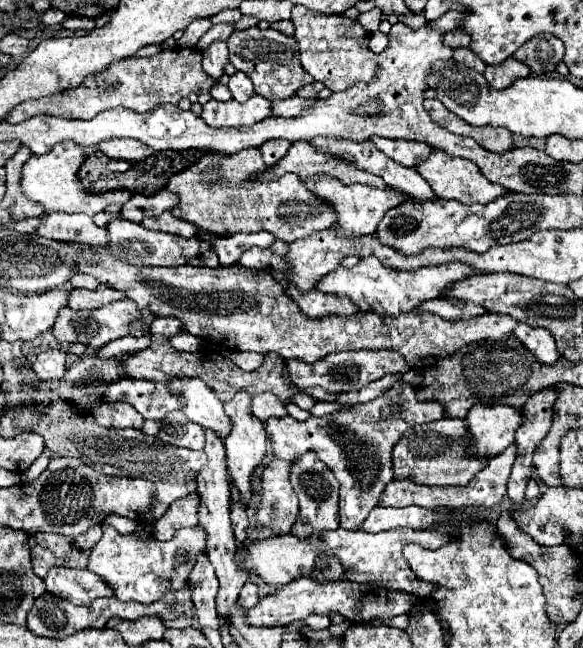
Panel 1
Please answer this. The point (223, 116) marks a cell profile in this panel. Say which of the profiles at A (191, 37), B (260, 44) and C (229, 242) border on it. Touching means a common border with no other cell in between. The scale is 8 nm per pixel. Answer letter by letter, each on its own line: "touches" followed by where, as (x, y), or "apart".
A: apart
B: touches (263, 96)
C: apart

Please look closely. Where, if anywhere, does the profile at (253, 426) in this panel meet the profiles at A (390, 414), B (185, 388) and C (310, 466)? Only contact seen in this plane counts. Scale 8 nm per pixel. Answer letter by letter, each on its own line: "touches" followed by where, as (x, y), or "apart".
A: touches (268, 436)
B: touches (230, 421)
C: apart

